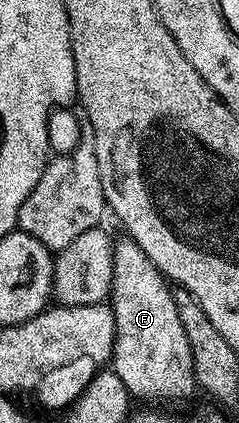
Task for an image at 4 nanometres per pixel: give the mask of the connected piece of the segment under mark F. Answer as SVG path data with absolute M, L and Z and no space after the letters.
M129 237L120 238L115 245L109 306L115 314L113 370L125 381L125 389L132 397L187 399L197 391L193 349L189 349L189 336L177 314L174 290Z

